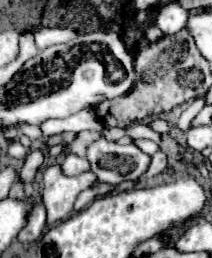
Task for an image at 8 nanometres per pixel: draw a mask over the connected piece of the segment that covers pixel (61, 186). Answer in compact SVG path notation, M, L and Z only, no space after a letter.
M48 166L44 170L44 190L42 200L46 206L46 226L54 226L56 222L70 216L76 196L90 188L96 182L92 172L84 172L80 176L68 178L62 174L60 166Z

